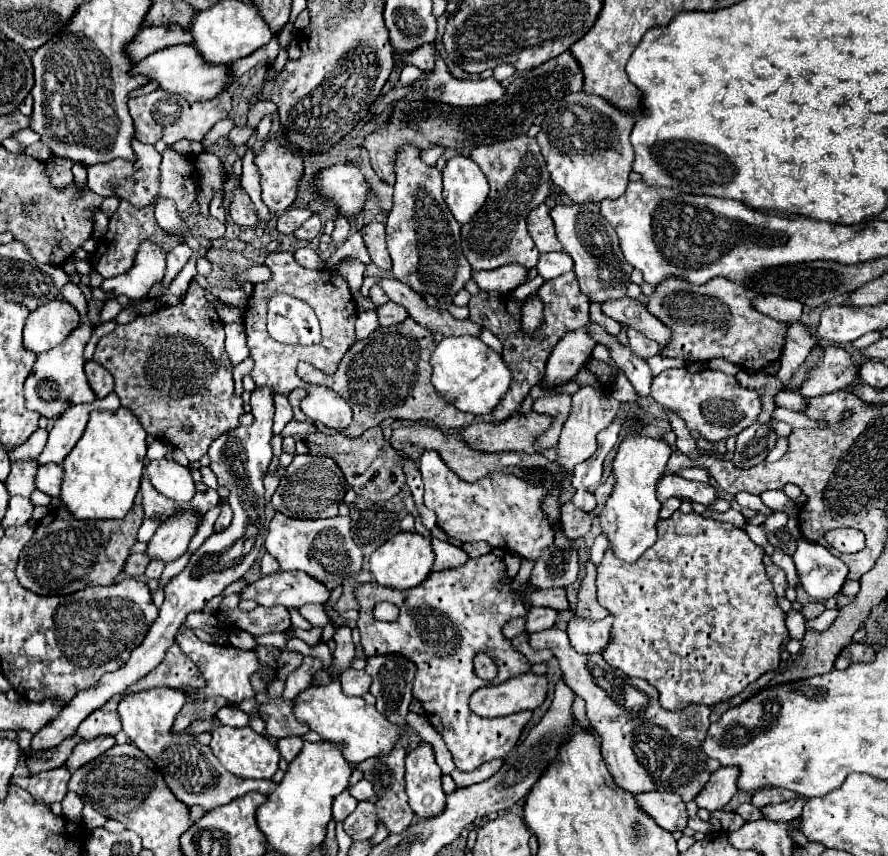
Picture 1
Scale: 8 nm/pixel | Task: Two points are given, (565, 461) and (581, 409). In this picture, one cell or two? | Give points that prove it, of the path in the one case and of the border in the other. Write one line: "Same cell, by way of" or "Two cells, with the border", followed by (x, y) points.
Same cell, by way of (577, 438)

